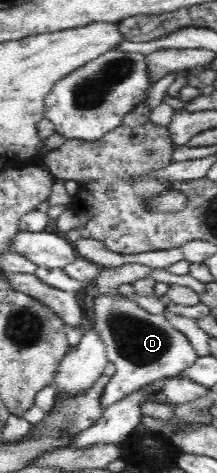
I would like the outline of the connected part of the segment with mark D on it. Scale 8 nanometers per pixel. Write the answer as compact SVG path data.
M97 295L93 321L93 329L107 347L108 362L116 367L115 375L103 390L103 409L115 405L159 378L183 375L200 358L189 338L175 329L164 315L147 312L130 298Z

